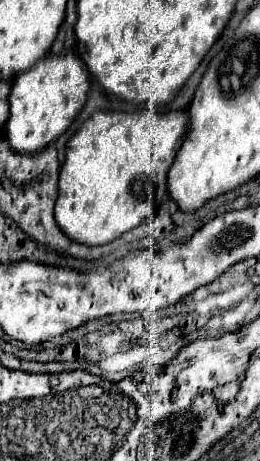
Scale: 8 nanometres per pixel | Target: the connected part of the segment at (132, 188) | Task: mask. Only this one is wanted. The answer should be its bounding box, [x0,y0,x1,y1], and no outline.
[55,110,189,246]

